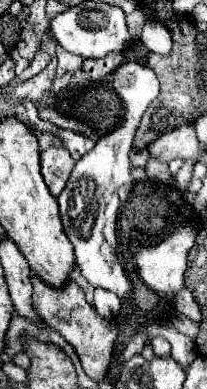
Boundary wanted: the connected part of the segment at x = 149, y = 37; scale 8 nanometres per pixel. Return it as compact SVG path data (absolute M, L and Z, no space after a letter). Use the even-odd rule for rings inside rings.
M148 21L142 29L140 41L154 53L166 55L172 49L172 39L170 33L166 31L166 27L162 27L158 21Z

